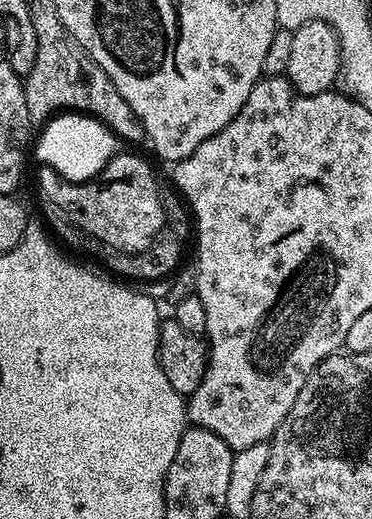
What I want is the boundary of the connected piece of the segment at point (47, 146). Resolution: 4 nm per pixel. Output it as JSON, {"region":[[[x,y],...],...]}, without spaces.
{"region":[[[64,112],[47,120],[42,134],[36,139],[33,154],[40,165],[53,168],[70,182],[87,182],[107,166],[108,157],[120,151],[121,142],[115,135],[109,135],[106,126],[99,119],[78,112]]]}

